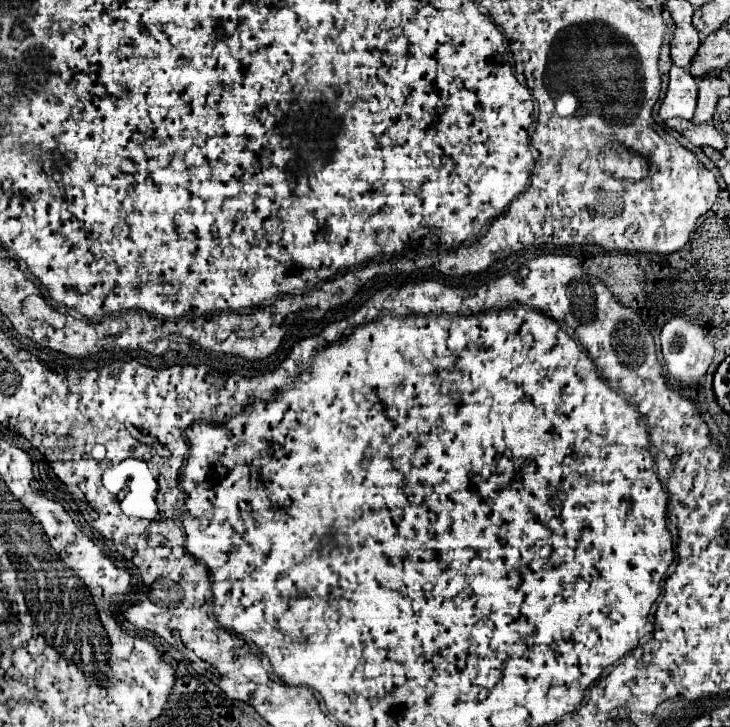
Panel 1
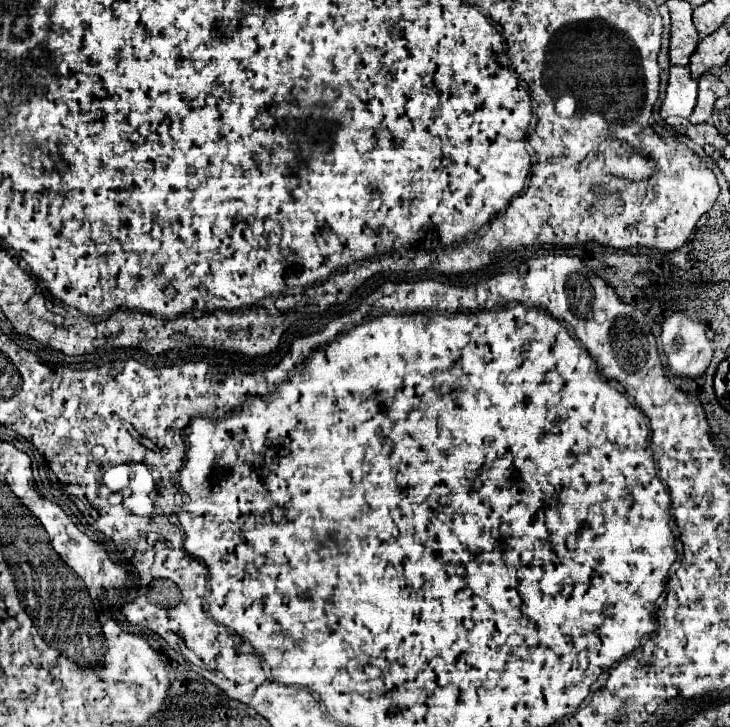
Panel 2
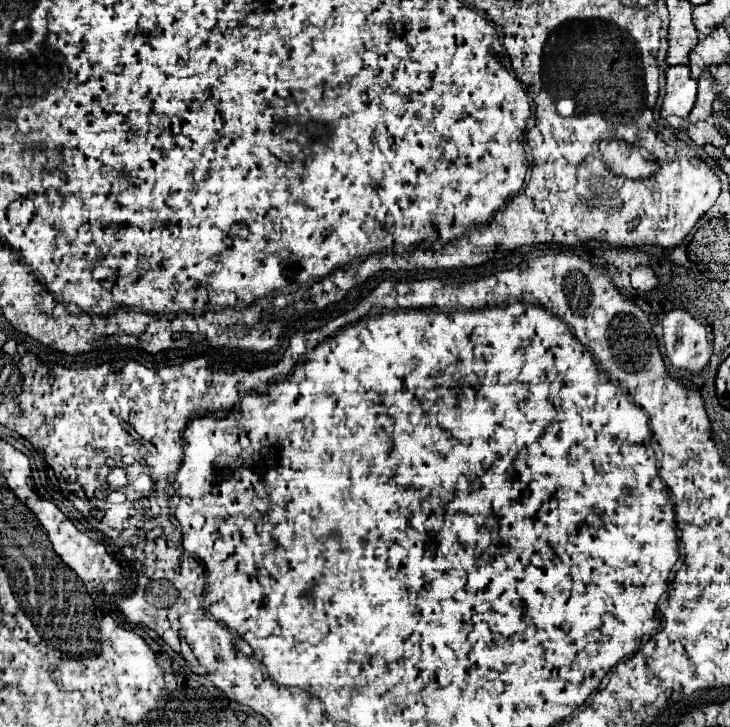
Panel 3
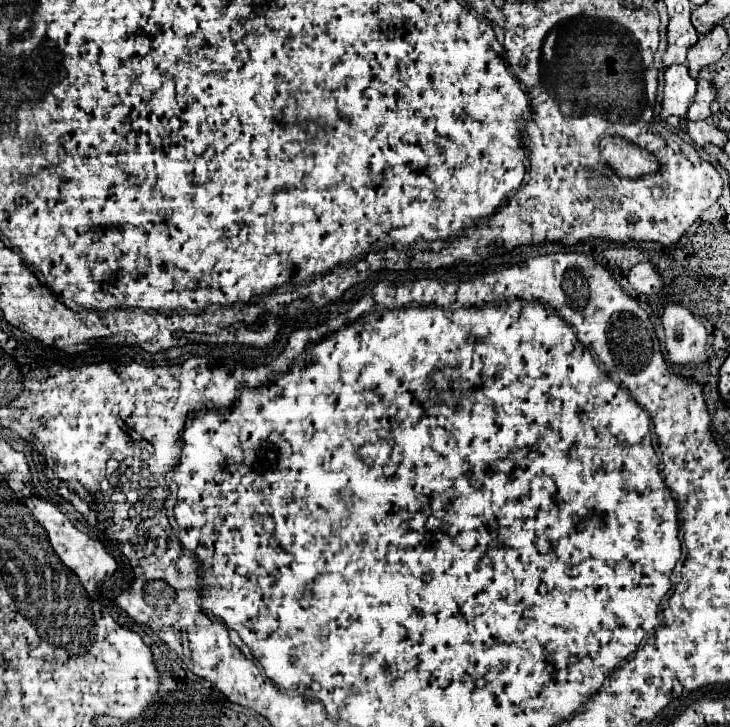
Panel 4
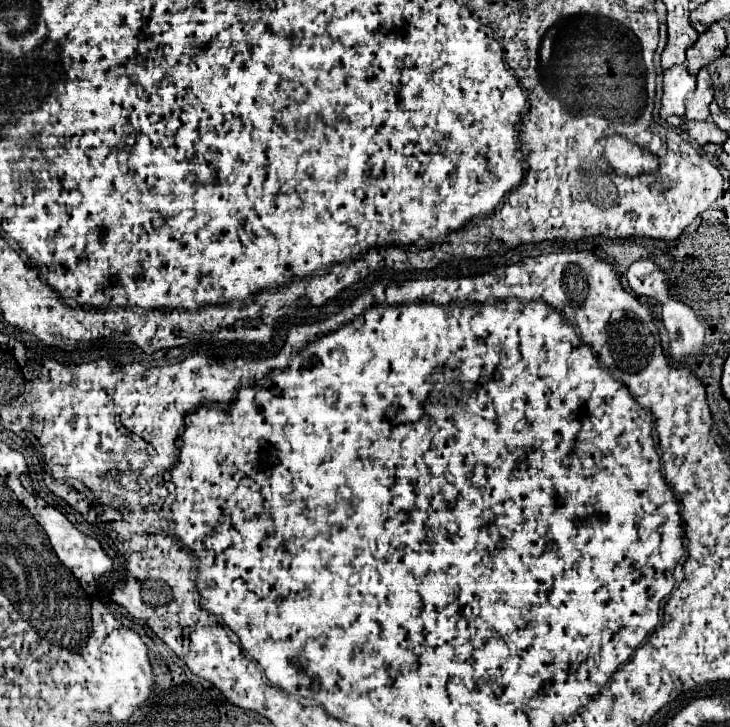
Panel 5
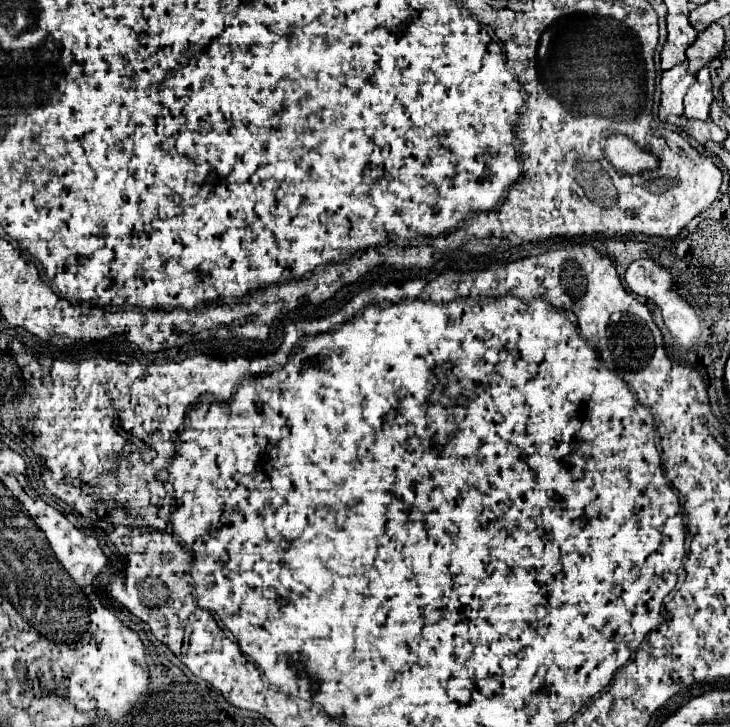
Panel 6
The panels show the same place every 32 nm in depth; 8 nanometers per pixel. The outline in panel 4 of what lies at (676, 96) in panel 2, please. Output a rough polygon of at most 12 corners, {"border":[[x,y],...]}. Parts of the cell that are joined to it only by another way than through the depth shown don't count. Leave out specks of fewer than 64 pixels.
{"border":[[686,64],[664,72],[662,118],[686,118],[696,80]]}

